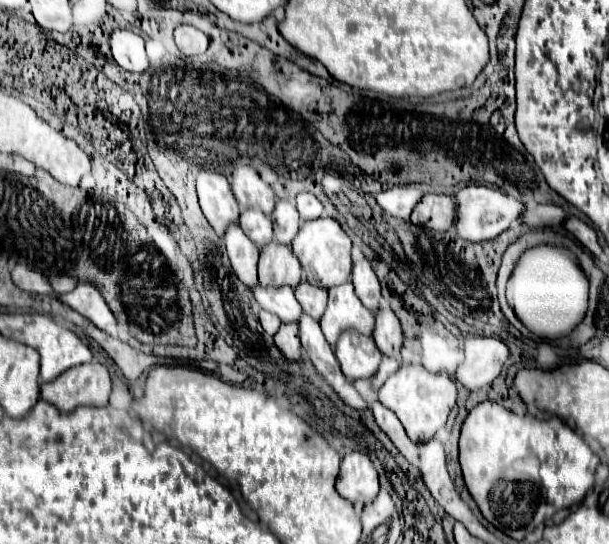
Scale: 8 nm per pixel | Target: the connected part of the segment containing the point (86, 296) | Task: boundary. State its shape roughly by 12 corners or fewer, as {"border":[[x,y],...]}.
{"border":[[86,281],[60,301],[102,331],[116,333],[116,319],[94,285]]}

